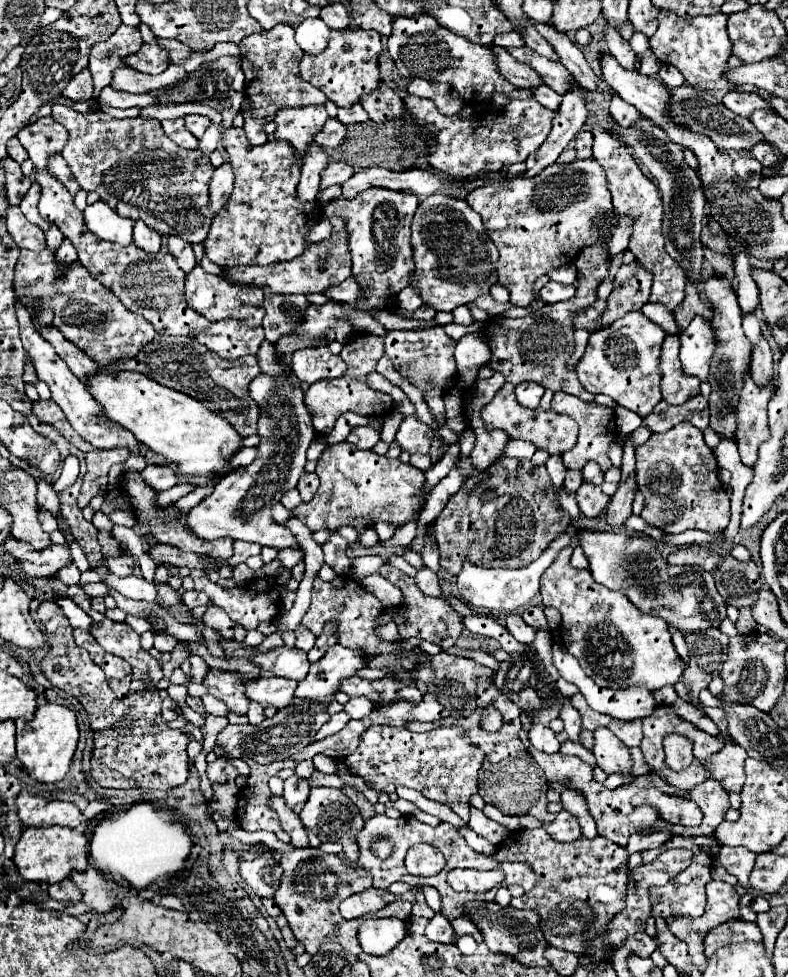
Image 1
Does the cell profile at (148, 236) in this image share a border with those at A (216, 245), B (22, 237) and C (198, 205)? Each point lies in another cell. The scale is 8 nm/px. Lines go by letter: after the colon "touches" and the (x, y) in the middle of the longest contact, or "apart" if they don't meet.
A: apart
B: apart
C: touches (150, 227)

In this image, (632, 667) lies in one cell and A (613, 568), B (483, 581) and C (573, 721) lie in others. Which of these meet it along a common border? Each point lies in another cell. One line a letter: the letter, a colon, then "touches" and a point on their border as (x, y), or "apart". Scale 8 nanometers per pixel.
A: touches (628, 599)
B: touches (549, 565)
C: apart

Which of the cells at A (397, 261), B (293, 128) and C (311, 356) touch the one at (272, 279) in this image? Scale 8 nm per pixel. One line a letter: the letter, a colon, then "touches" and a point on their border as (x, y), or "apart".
A: touches (349, 250)
B: apart
C: apart

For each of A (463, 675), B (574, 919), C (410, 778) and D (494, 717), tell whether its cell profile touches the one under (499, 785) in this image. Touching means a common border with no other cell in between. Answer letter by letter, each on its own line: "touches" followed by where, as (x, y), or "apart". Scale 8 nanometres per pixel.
A: touches (476, 697)
B: touches (558, 840)
C: touches (475, 746)
D: touches (482, 714)

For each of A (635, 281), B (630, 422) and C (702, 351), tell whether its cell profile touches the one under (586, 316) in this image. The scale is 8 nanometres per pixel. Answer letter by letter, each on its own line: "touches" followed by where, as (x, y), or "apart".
A: touches (602, 314)
B: apart
C: apart

